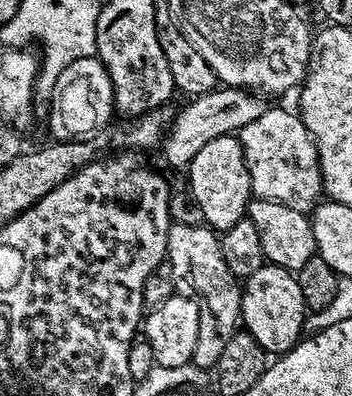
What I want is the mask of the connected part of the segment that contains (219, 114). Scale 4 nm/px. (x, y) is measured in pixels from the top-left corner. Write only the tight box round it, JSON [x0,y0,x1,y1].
[160,87,268,170]

